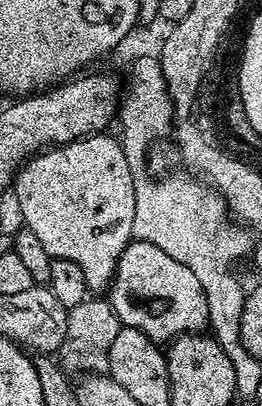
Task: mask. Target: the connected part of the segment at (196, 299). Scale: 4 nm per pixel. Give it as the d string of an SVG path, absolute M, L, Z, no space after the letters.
M132 240L125 248L125 252L121 252L115 274L111 277L109 301L123 326L137 328L137 332L149 336L154 342L160 344L170 344L183 334L206 331L209 326L208 305L201 282L193 276L193 272L185 264L173 260L172 256L154 244Z

